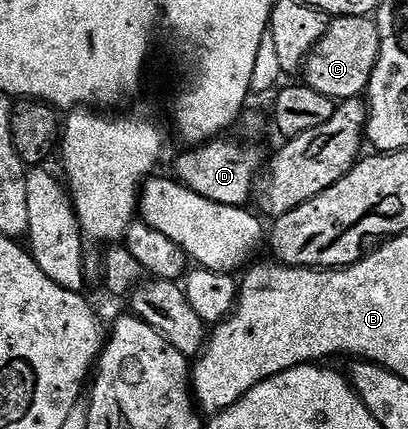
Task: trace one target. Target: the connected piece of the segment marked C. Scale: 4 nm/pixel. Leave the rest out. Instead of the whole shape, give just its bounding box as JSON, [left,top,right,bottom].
[302,16,380,100]

